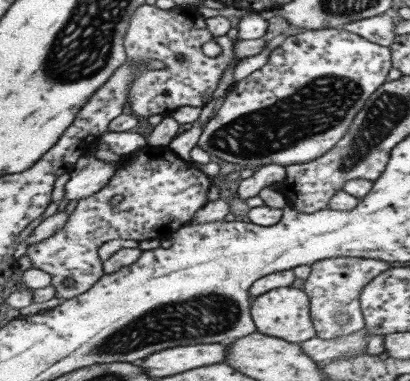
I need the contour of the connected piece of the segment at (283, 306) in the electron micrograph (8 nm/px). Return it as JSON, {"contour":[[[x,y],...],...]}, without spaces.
{"contour":[[[299,284],[278,287],[258,295],[251,300],[250,309],[250,316],[256,331],[263,335],[270,335],[294,344],[299,344],[316,335],[310,318],[308,297]]]}

